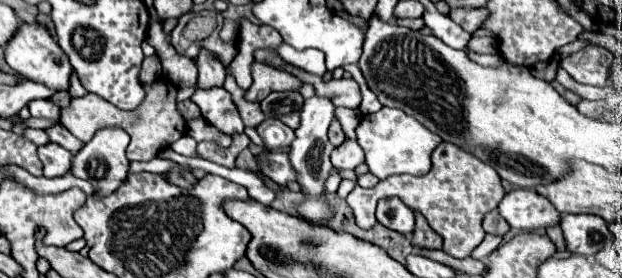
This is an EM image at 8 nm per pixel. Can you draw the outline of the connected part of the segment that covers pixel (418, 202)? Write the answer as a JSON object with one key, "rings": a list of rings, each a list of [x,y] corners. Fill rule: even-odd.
{"rings":[[[440,143],[432,151],[432,169],[426,175],[390,175],[372,189],[362,189],[356,185],[348,193],[346,203],[354,209],[358,227],[370,229],[374,225],[374,209],[382,197],[400,197],[406,205],[410,205],[410,209],[420,211],[430,227],[442,235],[442,249],[448,255],[462,259],[468,257],[472,249],[484,239],[486,233],[482,229],[482,219],[488,211],[498,207],[498,199],[504,197],[504,189],[500,185],[498,173],[490,165],[478,161],[474,155],[458,149],[456,145]]]}

